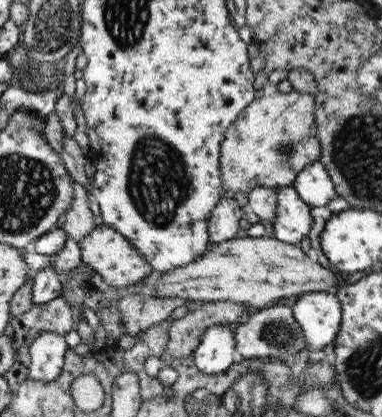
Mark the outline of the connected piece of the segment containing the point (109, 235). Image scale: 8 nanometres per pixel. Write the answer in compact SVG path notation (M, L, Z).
M108 225L92 229L79 241L81 261L89 265L112 289L131 289L151 274L146 258L120 233Z

